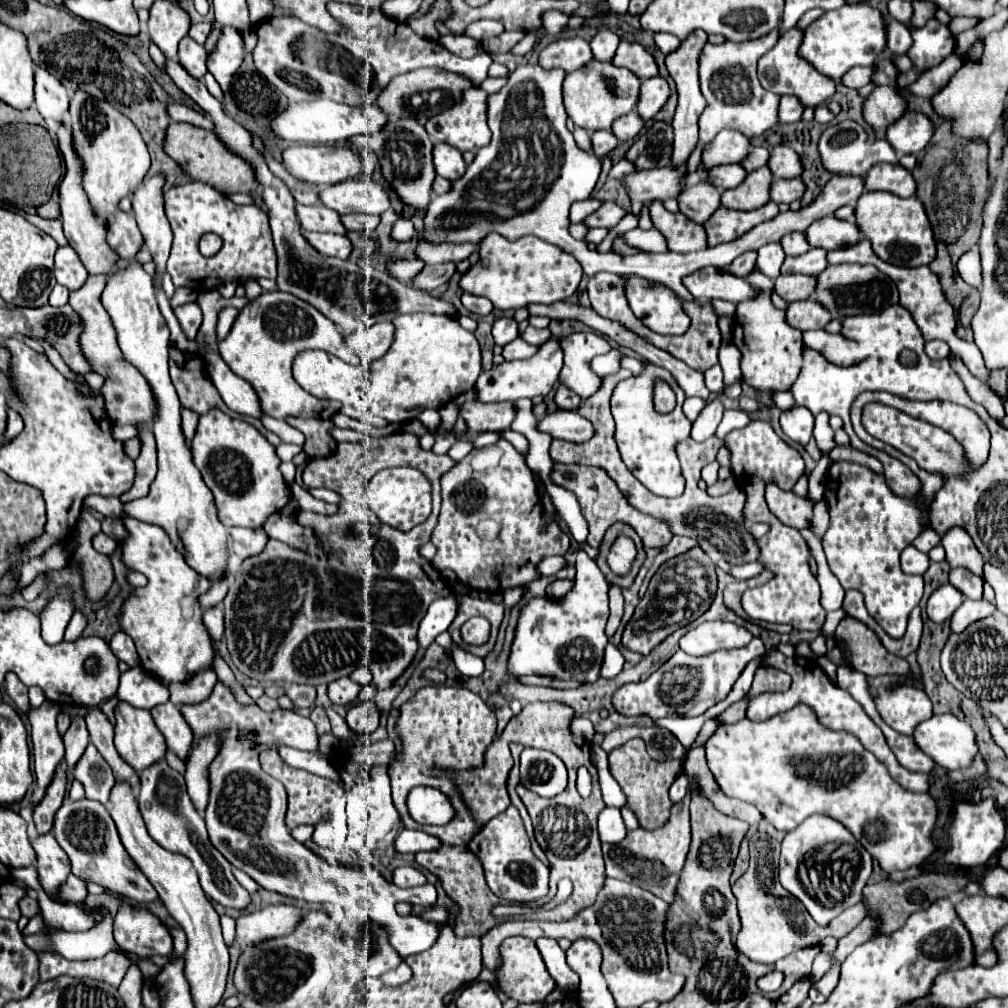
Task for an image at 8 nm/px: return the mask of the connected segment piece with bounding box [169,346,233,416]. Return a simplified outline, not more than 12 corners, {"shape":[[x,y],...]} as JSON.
{"shape":[[169,348],[171,380],[185,408],[233,414],[193,354]]}

